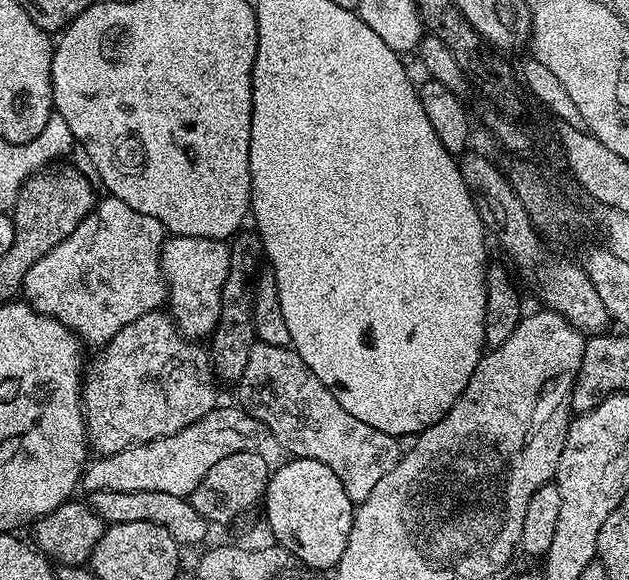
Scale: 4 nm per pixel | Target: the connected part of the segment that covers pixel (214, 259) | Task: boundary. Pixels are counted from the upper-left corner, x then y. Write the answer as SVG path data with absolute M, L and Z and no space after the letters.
M169 236L161 247L161 270L165 273L167 310L177 329L190 340L205 340L217 327L223 280L229 271L229 246L220 238Z

